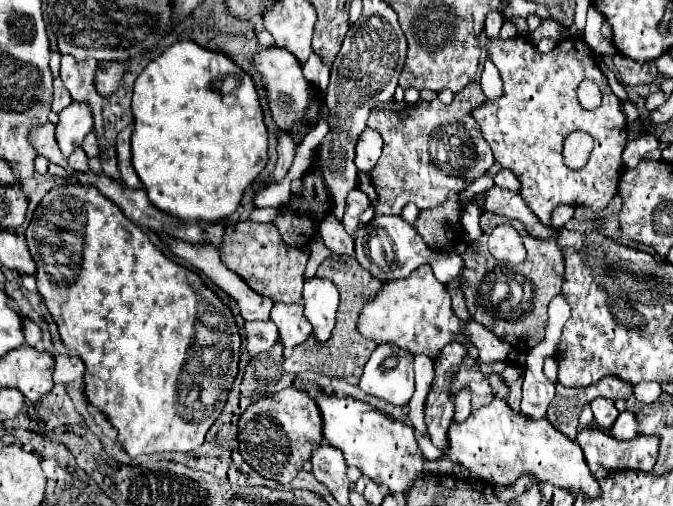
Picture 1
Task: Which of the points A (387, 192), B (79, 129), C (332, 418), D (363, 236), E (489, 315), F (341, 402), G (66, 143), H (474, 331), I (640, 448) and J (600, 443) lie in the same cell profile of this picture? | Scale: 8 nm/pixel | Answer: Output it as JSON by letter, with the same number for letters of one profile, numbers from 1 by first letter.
{"A":1,"B":2,"C":3,"D":4,"E":5,"F":3,"G":2,"H":6,"I":7,"J":7}

